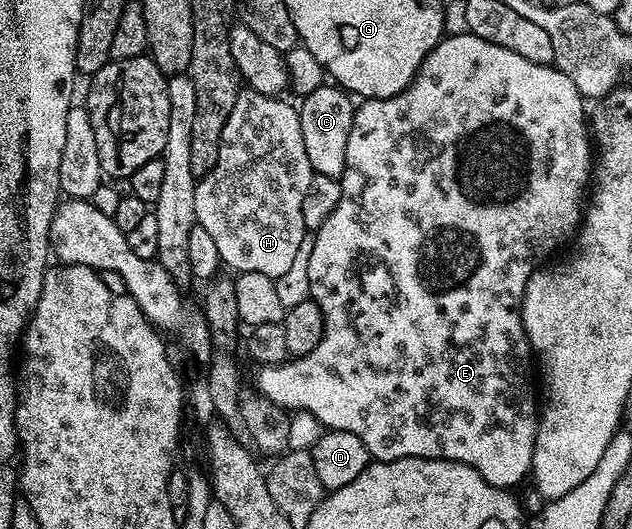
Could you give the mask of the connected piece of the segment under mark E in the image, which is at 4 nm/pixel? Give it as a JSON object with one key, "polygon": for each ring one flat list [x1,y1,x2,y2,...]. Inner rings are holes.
{"polygon":[[462,31,444,36,436,45,434,51,423,60,419,72,416,73,414,81,392,97,372,97,358,102,353,115,353,127,349,131,349,147,345,151,347,160,347,174,342,178,343,194,329,219,321,223,319,229,314,230,315,242,309,245,309,283,315,281,314,293,327,293,327,313,325,319,325,331,321,343,309,355,288,359,282,365,265,365,258,371,258,392,268,397,274,405,281,409,297,413,307,413,315,417,328,430,340,429,349,431,365,443,365,447,377,461,396,461,406,457,428,457,429,459,441,459,442,461,460,461,474,467,476,474,482,477,485,485,492,485,498,489,514,490,515,484,531,472,531,460,533,459,533,447,535,446,535,432,539,429,537,416,537,405,535,409,535,389,531,386,531,365,533,369,533,354,531,344,527,342,525,327,523,326,523,296,527,290,529,279,535,270,540,268,541,263,546,262,554,249,559,249,567,240,574,238,581,228,581,222,585,216,585,194,589,189,589,182,593,177,593,149,591,153,591,141,587,138,587,121,583,118,583,105,585,98,577,91,573,79,562,73,554,64,542,65,525,59,525,55,517,55,517,51,509,51,505,47,497,47,497,43,489,43,481,39,475,33]]}

